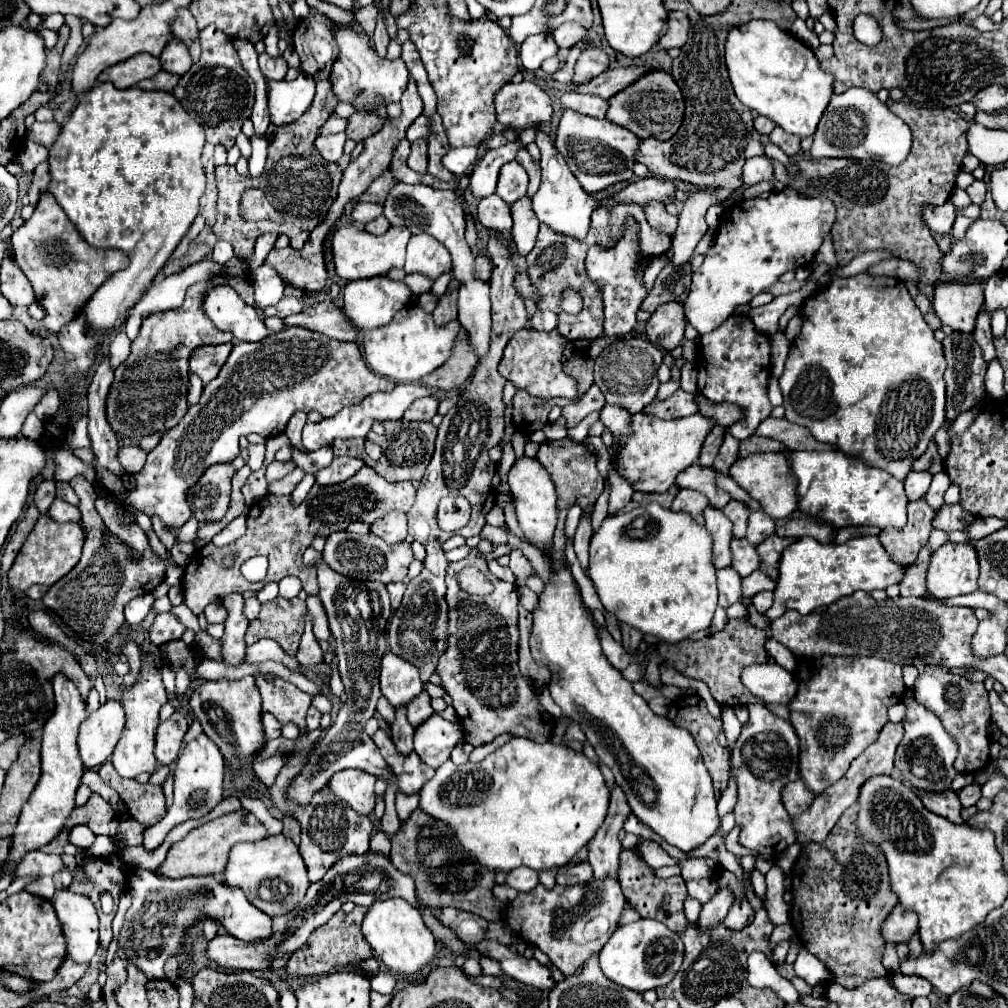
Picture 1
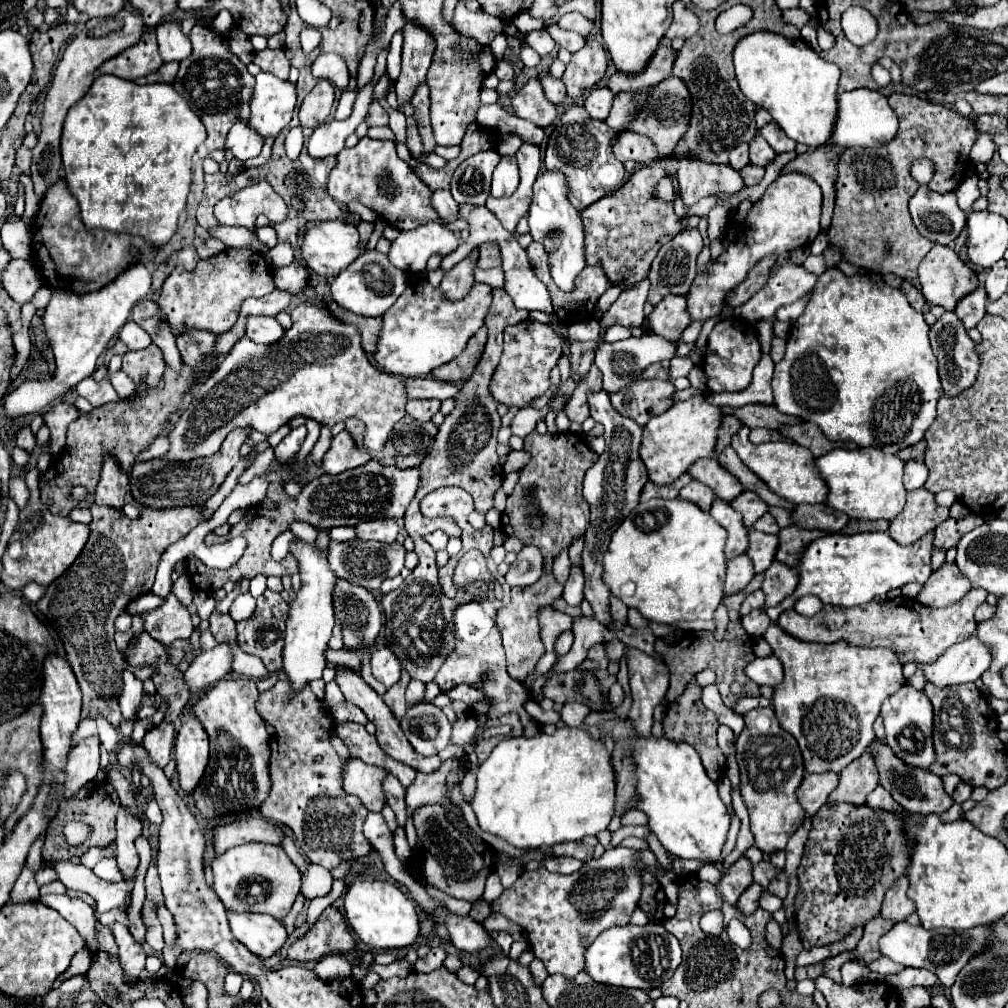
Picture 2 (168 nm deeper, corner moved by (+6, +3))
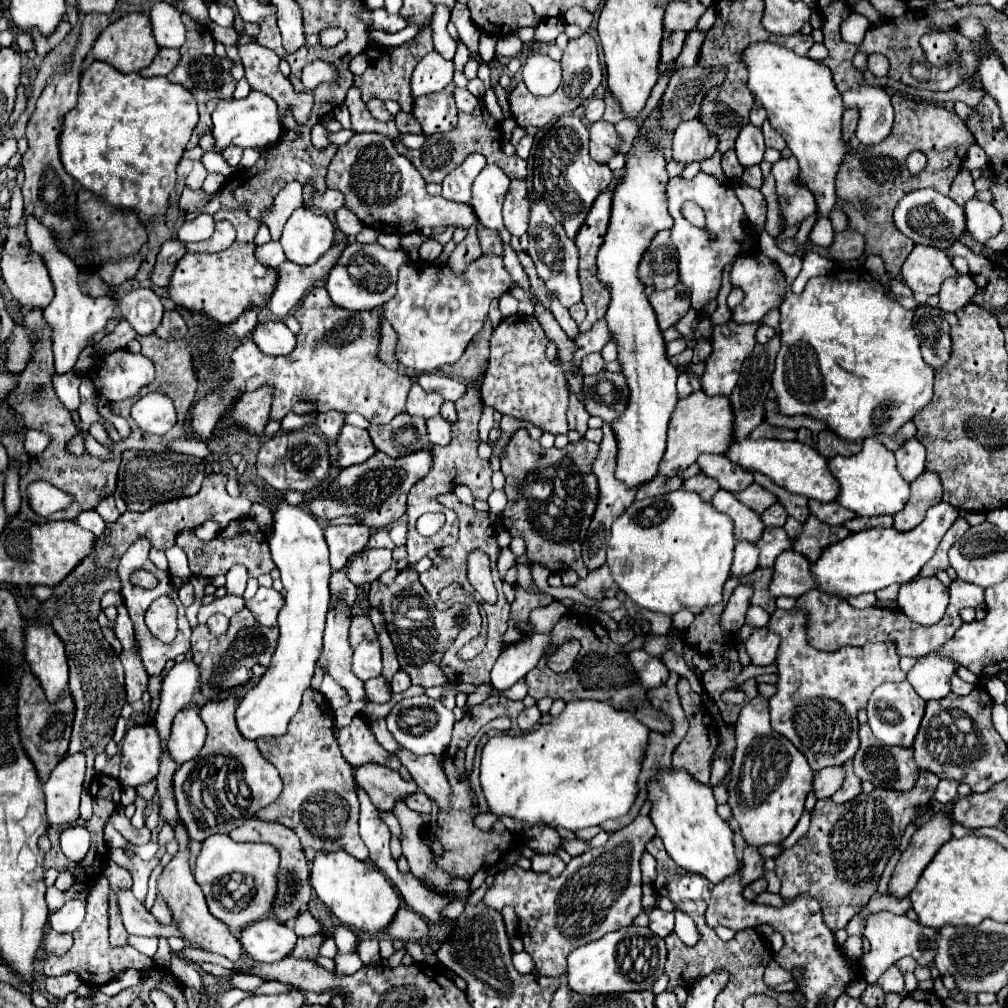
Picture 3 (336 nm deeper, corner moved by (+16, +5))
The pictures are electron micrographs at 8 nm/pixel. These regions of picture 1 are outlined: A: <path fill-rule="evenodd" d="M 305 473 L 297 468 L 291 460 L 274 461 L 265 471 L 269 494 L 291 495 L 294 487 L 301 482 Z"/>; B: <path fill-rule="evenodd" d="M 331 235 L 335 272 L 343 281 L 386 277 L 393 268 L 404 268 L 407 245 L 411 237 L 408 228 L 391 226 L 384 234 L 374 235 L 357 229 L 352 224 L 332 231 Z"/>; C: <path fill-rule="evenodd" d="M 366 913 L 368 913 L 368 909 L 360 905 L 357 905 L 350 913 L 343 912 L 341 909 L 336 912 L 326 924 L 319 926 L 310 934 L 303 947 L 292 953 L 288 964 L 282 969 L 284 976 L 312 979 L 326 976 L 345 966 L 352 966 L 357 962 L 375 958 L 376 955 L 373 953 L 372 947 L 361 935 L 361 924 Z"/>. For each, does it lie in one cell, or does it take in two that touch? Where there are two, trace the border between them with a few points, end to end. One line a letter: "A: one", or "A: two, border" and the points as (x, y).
A: two, border (296, 468), (279, 480), (273, 481), (268, 486)
B: one
C: one

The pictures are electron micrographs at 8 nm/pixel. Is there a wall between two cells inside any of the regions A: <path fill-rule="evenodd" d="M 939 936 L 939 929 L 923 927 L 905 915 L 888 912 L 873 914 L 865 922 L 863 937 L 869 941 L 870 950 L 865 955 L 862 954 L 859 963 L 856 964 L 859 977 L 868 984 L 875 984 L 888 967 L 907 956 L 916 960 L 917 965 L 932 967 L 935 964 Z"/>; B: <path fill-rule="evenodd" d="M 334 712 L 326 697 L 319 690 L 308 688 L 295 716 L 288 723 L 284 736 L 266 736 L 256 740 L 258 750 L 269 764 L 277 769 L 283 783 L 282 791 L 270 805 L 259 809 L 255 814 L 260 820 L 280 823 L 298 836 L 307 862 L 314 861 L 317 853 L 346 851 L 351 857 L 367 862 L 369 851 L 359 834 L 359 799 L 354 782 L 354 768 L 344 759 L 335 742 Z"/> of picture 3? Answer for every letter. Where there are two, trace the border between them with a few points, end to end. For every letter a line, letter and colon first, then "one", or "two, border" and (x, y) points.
A: one
B: one

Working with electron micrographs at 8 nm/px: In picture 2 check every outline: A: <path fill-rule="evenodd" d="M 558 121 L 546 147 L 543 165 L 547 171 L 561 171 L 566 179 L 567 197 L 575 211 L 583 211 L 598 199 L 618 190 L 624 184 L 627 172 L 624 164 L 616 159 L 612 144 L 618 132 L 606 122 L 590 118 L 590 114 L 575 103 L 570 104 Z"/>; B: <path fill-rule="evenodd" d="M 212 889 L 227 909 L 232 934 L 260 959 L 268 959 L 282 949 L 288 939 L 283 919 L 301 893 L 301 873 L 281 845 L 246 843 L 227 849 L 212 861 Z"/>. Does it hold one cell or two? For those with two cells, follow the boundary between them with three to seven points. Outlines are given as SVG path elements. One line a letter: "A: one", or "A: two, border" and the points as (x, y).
A: one
B: two, border (227, 911), (267, 913), (282, 921)

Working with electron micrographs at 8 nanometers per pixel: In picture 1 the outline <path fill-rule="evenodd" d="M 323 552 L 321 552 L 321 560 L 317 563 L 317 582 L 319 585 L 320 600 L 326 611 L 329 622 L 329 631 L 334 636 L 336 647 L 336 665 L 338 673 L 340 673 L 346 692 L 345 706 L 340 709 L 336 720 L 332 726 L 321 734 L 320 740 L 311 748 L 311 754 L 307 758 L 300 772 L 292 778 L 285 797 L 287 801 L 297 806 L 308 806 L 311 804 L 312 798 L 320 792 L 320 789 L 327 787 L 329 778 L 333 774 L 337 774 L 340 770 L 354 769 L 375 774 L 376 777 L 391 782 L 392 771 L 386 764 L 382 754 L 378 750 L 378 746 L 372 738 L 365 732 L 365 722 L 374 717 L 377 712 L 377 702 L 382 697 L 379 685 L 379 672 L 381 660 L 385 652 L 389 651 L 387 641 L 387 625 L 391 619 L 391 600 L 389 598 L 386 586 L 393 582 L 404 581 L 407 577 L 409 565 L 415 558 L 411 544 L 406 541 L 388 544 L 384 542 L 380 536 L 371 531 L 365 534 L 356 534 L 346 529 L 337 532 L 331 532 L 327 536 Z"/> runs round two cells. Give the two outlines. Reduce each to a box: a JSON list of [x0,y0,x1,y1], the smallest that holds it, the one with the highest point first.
[[321,529,415,585],[285,560,392,806]]

